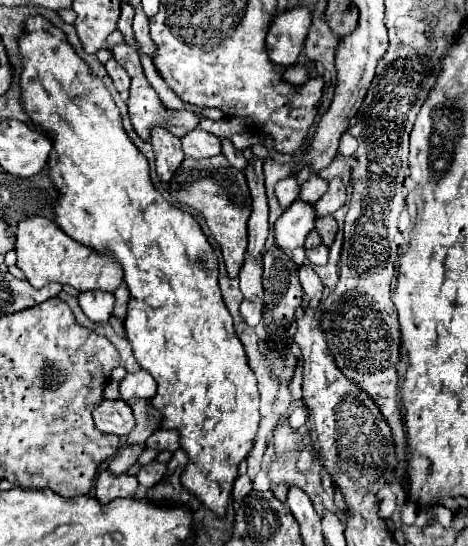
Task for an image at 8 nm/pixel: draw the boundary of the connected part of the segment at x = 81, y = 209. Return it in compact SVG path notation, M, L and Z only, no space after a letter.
M34 16L26 20L20 52L24 62L20 76L22 104L34 124L38 124L54 144L48 172L62 194L54 206L54 222L72 240L92 246L96 252L108 250L110 258L124 268L124 282L130 290L130 304L124 320L126 338L132 344L138 364L158 382L158 392L150 398L150 404L162 414L160 426L176 430L180 434L180 446L188 454L190 464L182 472L182 484L218 518L224 518L232 498L232 484L238 476L238 464L246 460L254 448L260 424L260 396L256 376L252 376L240 338L234 332L232 316L224 308L218 288L216 252L200 224L188 212L174 208L152 186L148 160L124 132L118 106L106 86L90 76L88 64L68 44L66 34L44 16Z

